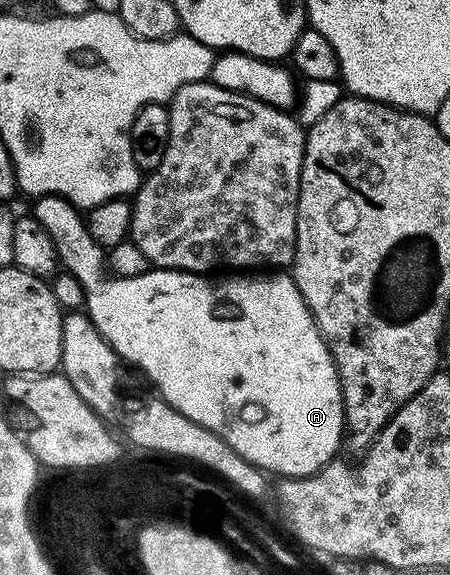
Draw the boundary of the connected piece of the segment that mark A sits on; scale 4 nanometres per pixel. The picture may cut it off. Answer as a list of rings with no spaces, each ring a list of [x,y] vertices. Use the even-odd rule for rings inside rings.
[[[38,196],[34,208],[31,208],[32,215],[49,234],[55,242],[57,258],[62,269],[65,268],[71,275],[77,276],[81,288],[85,291],[84,311],[93,320],[93,325],[99,330],[99,334],[105,336],[105,341],[114,348],[122,361],[137,360],[137,364],[149,375],[149,380],[157,384],[156,391],[168,404],[179,414],[194,420],[199,426],[211,430],[224,438],[244,460],[251,462],[256,468],[266,473],[278,472],[281,478],[304,478],[316,476],[326,464],[334,459],[337,447],[342,447],[343,433],[345,431],[345,402],[341,398],[341,380],[337,377],[337,367],[329,353],[329,348],[322,338],[313,316],[309,313],[309,307],[299,294],[297,283],[289,274],[229,274],[226,280],[213,280],[217,278],[206,278],[204,275],[195,272],[172,272],[169,268],[150,270],[137,277],[123,277],[114,275],[113,280],[105,277],[107,273],[107,260],[103,255],[93,260],[95,243],[92,234],[89,232],[88,223],[83,219],[79,209],[67,202],[62,196]]]

